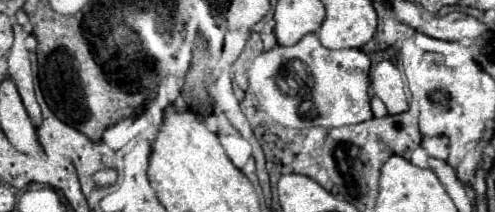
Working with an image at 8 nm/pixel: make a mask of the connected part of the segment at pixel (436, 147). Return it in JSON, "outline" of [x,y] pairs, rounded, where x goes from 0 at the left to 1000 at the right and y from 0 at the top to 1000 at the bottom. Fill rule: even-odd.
{"outline":[[[877,642],[877,651],[857,651],[853,689],[861,698],[861,717],[877,745],[889,755],[905,755],[905,651],[901,642]]]}

